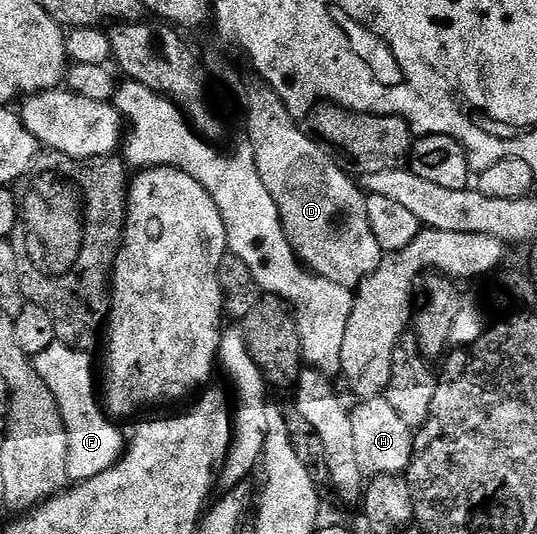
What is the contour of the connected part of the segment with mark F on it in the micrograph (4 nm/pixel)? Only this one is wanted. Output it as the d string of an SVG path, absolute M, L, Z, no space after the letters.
M59 341L32 359L43 384L57 401L61 419L67 432L67 476L70 483L86 482L121 461L127 445L126 435L118 423L111 420L99 401L99 386L93 383L93 362L83 350L64 346Z

